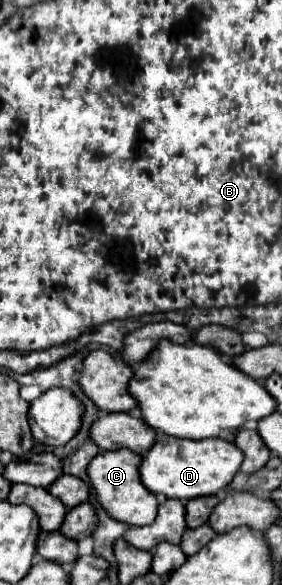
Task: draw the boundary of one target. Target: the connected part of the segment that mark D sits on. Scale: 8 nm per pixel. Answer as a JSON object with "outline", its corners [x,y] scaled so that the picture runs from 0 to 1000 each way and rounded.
{"outline":[[[560,742],[546,762],[511,779],[496,793],[496,817],[532,841],[582,844],[596,851],[681,855],[709,848],[745,848],[787,841],[865,786],[865,773],[801,752],[745,749],[745,752],[631,752],[624,745]]]}

